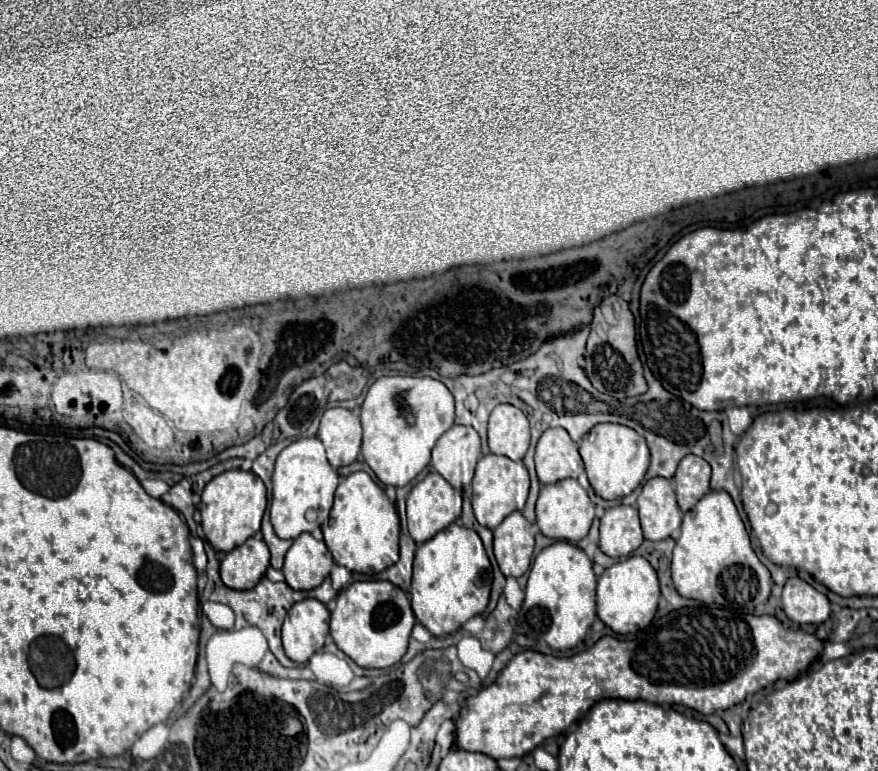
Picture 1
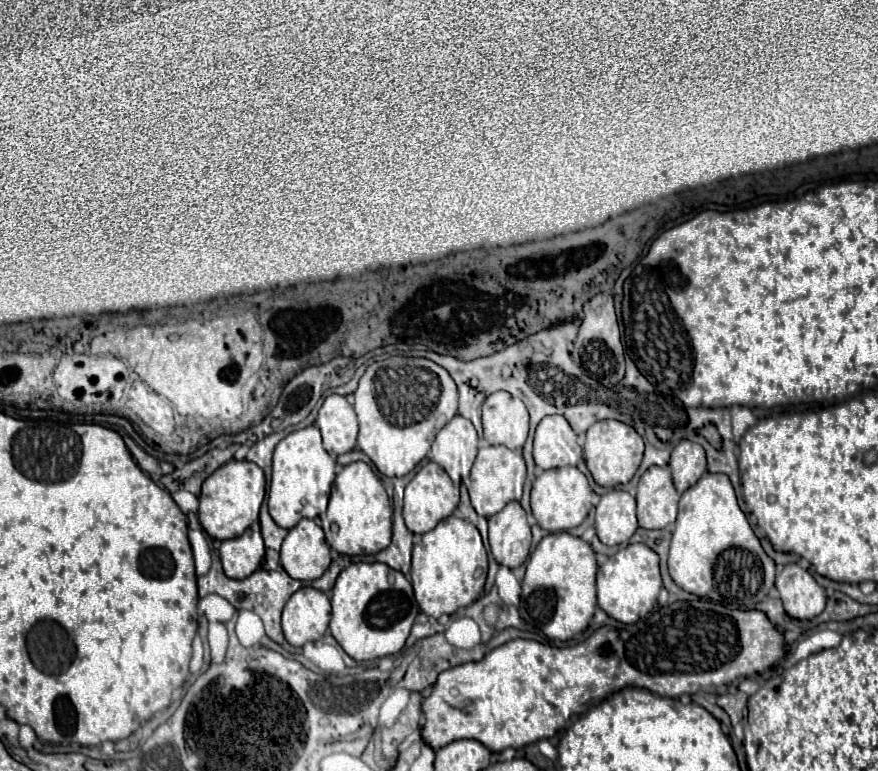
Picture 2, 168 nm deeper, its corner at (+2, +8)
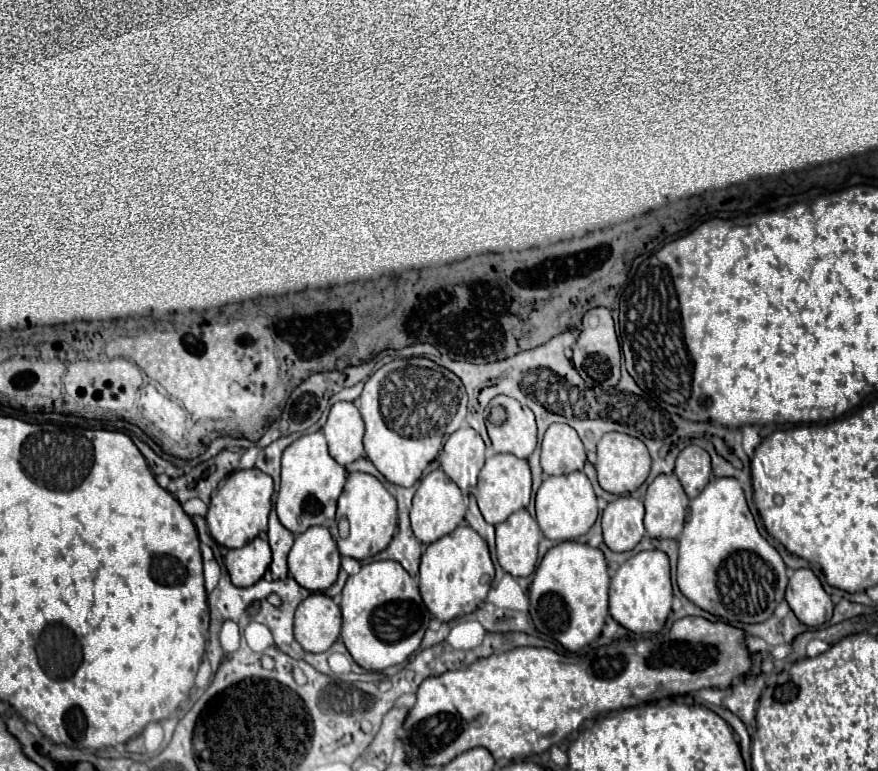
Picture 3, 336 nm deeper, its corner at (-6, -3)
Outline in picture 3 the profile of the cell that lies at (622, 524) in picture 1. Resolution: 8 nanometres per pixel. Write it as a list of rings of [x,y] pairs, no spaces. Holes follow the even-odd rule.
[[[633,497],[611,501],[603,515],[603,539],[611,551],[631,551],[643,537],[643,503]]]

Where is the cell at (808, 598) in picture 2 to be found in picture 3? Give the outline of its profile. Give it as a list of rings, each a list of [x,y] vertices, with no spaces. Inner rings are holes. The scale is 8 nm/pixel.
[[[797,569],[793,573],[785,601],[807,627],[821,627],[833,615],[833,601],[811,569]]]

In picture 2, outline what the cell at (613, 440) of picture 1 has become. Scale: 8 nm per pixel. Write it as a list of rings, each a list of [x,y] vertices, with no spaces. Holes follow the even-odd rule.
[[[619,420],[595,422],[587,430],[587,438],[585,438],[585,446],[583,446],[583,458],[587,462],[587,468],[593,476],[593,480],[599,486],[613,488],[613,486],[619,486],[619,484],[627,484],[641,464],[643,438],[637,434],[637,430],[633,426],[623,424]]]

